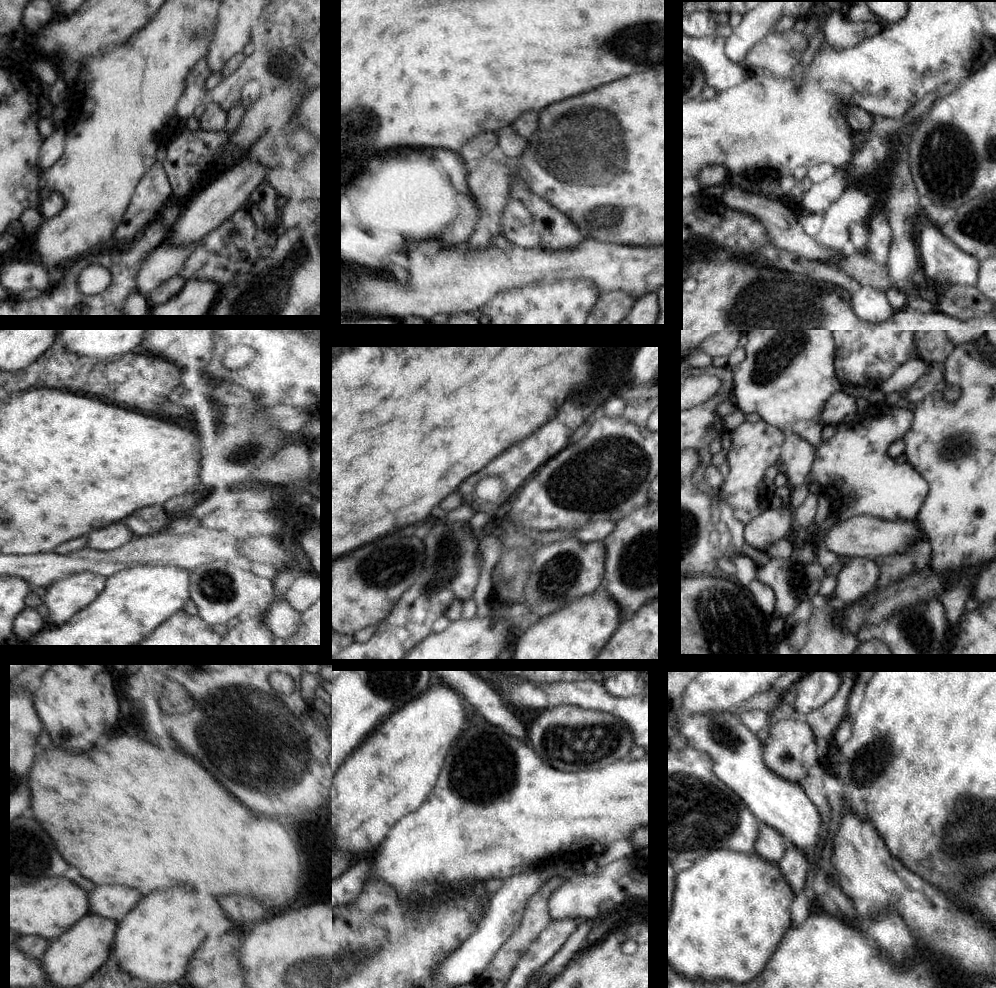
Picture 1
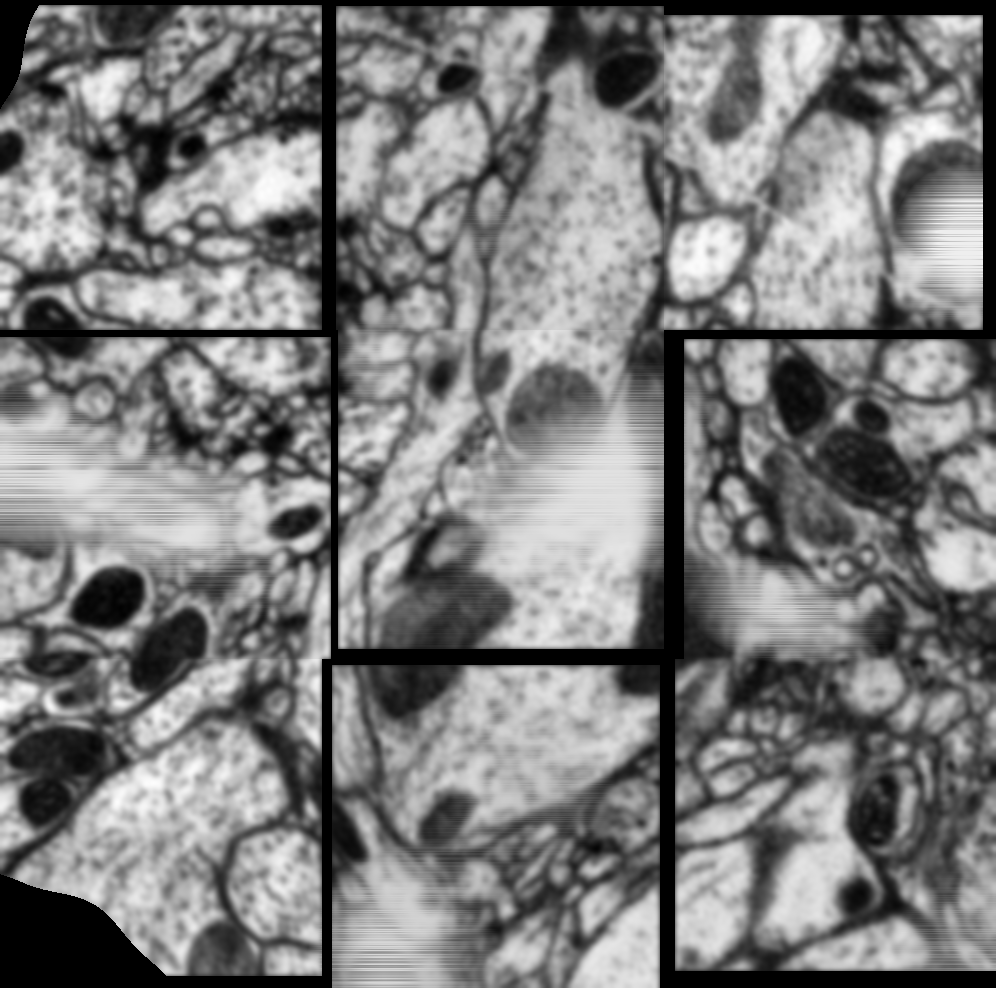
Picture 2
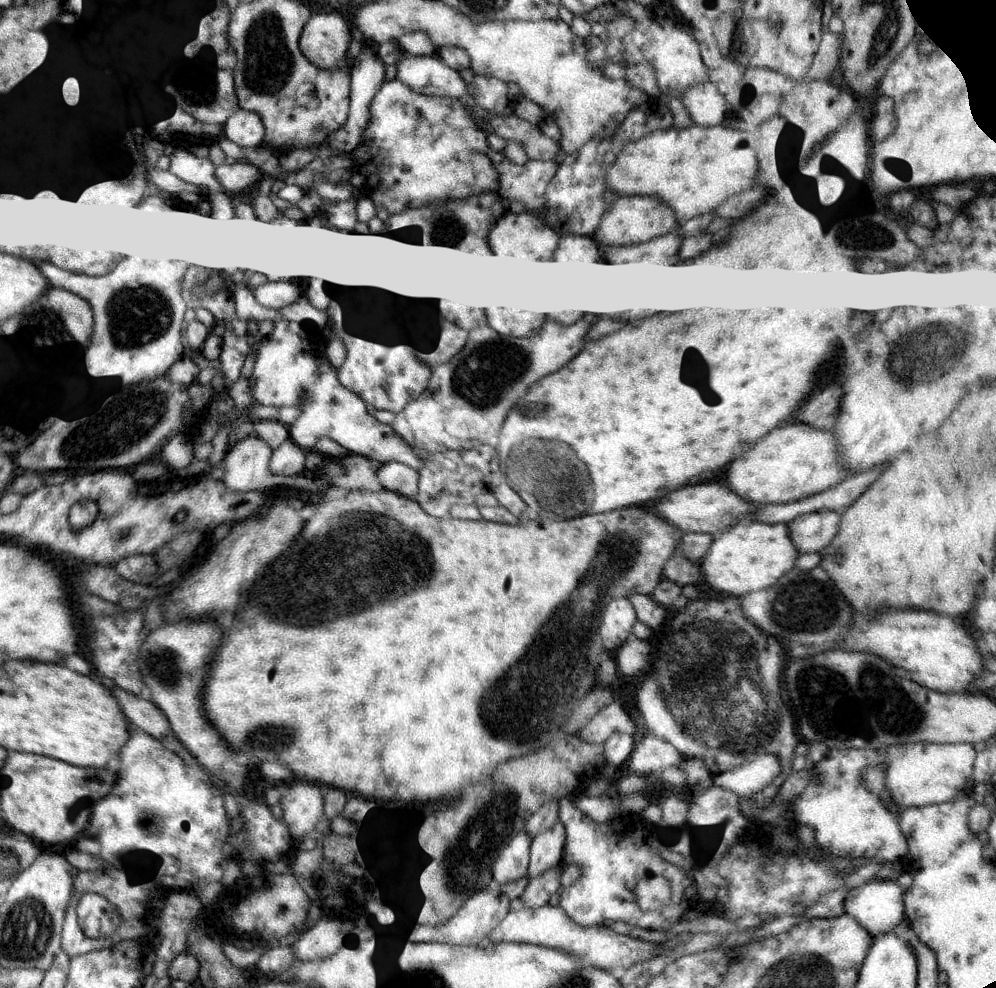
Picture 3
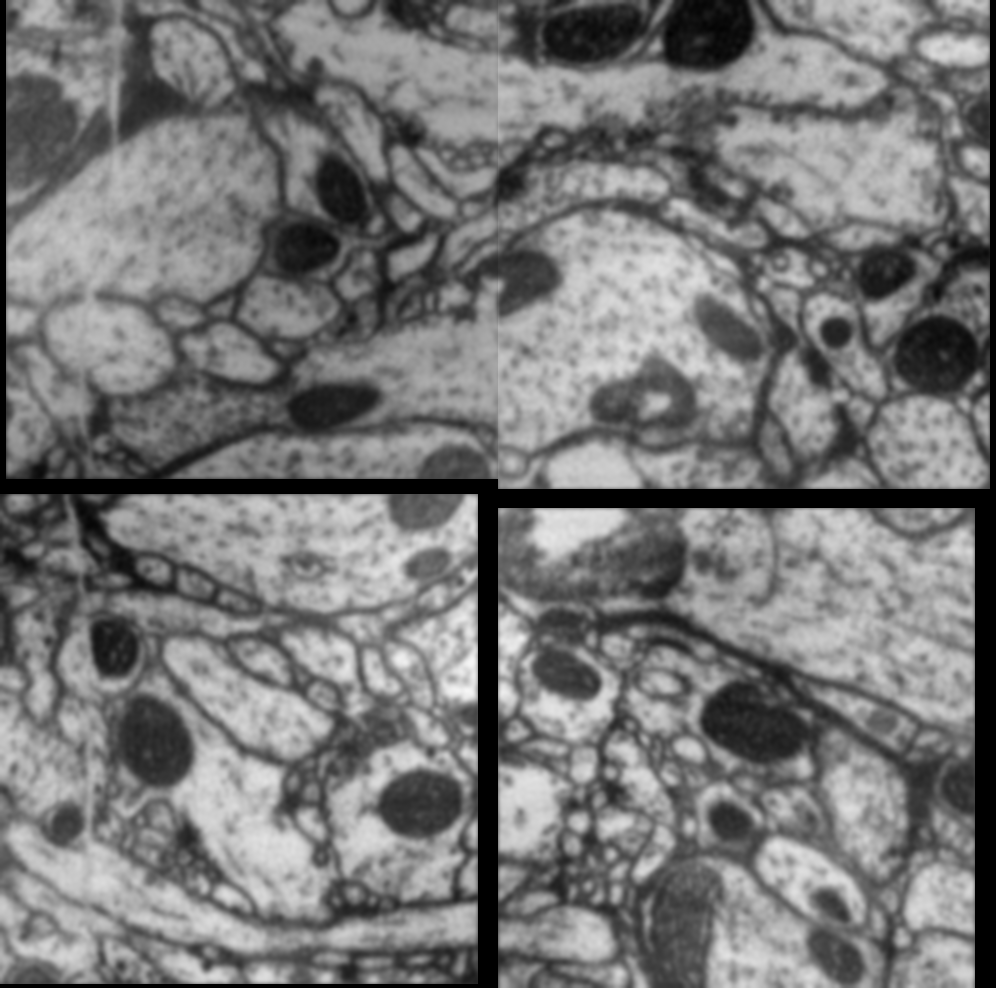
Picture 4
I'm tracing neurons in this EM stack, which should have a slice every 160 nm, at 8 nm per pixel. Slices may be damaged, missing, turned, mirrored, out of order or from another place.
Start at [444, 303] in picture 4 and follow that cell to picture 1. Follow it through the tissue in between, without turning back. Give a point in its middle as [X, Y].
[867, 304]

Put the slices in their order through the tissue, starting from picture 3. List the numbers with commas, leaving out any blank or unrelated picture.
3, 2, 1, 4

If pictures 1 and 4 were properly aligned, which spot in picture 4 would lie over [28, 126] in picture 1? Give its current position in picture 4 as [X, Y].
[340, 808]

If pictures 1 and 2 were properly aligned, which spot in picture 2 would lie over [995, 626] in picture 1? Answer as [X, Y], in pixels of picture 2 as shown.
[73, 249]

